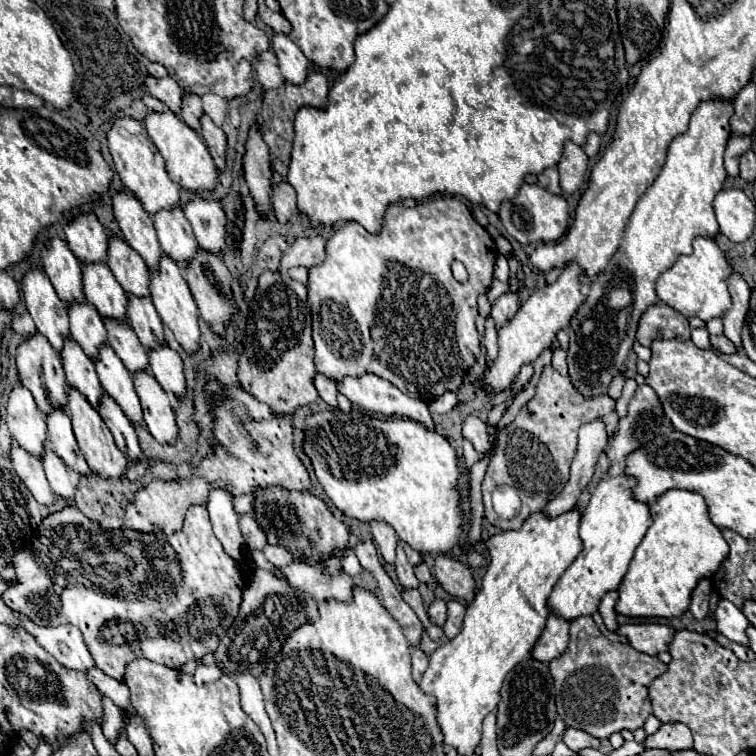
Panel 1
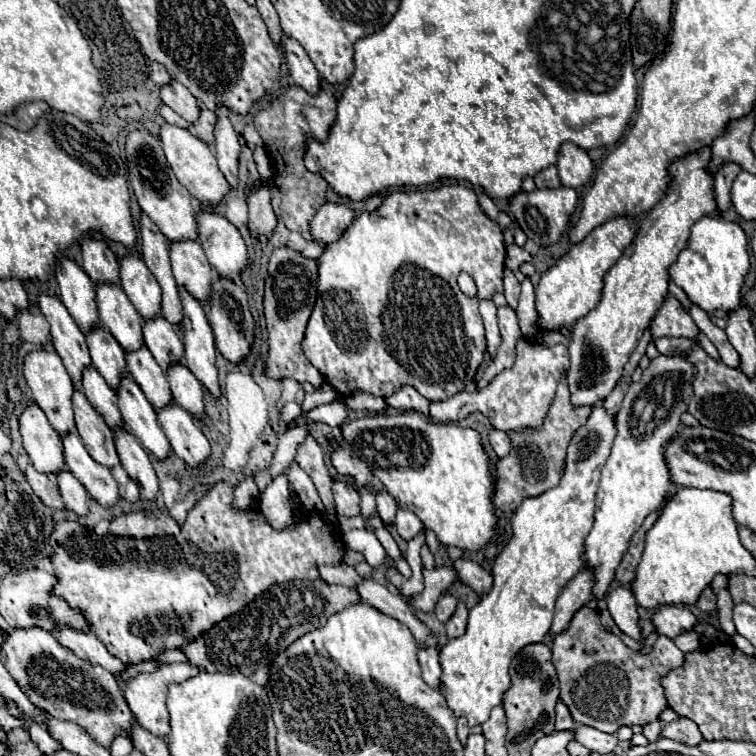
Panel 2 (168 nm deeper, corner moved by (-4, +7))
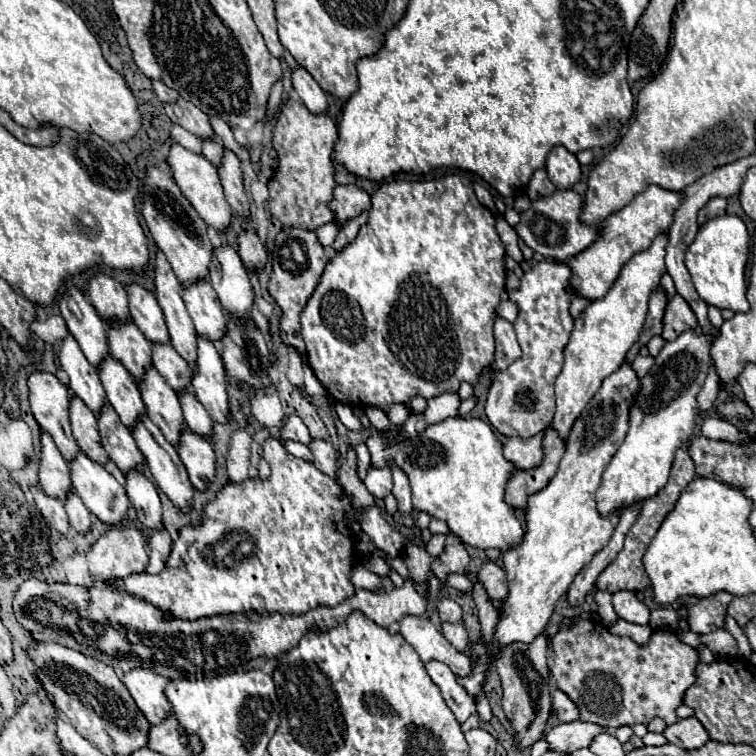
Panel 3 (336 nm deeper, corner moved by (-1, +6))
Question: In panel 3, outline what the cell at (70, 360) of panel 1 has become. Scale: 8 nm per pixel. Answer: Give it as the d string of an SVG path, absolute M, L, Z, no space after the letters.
M106 403L98 413L98 429L106 453L122 469L122 473L128 473L130 469L138 469L142 465L142 453L136 447L130 429L120 421L110 403Z

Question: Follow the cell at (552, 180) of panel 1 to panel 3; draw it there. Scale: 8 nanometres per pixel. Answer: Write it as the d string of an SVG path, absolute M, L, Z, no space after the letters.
M546 169L534 171L534 175L532 175L530 183L528 183L528 197L534 201L534 199L546 197L546 195L550 195L550 193L554 193L554 191L556 191L556 187L554 187L552 181L548 179Z

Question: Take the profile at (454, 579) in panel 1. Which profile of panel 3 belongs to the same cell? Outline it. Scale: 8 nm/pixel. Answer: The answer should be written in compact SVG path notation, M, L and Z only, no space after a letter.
M488 561L480 567L480 573L476 577L484 585L490 599L504 601L504 597L506 597L506 573L502 573L502 567Z

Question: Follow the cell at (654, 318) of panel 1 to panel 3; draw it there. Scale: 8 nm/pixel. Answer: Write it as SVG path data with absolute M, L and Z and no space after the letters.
M674 295L666 305L666 313L662 319L662 337L666 341L674 341L678 335L694 329L696 325L698 323L690 305L680 295Z

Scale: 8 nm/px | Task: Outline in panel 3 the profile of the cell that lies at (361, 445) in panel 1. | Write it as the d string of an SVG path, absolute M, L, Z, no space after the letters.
M450 417L438 425L426 427L422 435L414 439L404 437L400 429L392 429L388 431L388 435L376 431L366 439L366 447L372 455L372 467L384 469L394 461L394 465L408 475L414 509L428 513L432 519L446 521L450 533L454 533L462 543L478 549L496 547L500 551L506 551L514 547L518 541L522 541L524 525L520 519L514 517L514 509L504 503L504 487L514 465L502 457L502 443L496 439L488 423L480 419Z

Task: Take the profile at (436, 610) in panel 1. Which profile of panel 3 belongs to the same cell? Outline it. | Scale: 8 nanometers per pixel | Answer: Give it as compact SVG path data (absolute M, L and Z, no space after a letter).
M448 597L440 599L440 603L438 603L438 613L440 613L440 619L442 619L442 621L454 623L454 621L460 621L460 619L462 619L462 609L460 609L460 605L458 605L454 599L448 599Z

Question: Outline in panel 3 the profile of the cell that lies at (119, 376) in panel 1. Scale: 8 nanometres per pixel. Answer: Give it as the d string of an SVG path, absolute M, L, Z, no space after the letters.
M142 415L142 419L140 419L130 431L132 431L132 437L136 439L138 449L140 449L142 455L146 457L146 465L148 465L148 469L152 471L156 485L172 499L172 503L174 503L176 507L180 507L182 511L186 511L186 509L188 509L188 503L190 503L190 499L192 499L192 495L194 495L194 487L192 487L192 483L188 481L186 467L182 465L182 461L180 461L180 457L178 457L178 453L176 453L176 447L166 441L166 437L162 435L162 431L160 431L146 415Z

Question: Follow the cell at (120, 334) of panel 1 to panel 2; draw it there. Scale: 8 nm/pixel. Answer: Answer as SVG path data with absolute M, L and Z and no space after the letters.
M141 346L135 352L125 352L127 358L127 370L133 376L133 380L139 384L147 400L155 410L161 410L173 402L169 380L155 362L153 354L147 346Z

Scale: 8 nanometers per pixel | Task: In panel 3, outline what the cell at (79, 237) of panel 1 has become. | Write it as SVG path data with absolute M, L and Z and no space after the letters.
M98 273L90 277L86 297L104 319L116 319L116 321L130 319L126 291L122 283L118 283L114 277L106 273Z

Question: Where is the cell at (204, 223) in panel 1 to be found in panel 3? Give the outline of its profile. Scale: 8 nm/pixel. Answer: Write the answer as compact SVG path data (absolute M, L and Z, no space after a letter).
M222 243L212 251L210 283L220 303L236 317L250 317L254 291L248 281L248 271L230 243Z

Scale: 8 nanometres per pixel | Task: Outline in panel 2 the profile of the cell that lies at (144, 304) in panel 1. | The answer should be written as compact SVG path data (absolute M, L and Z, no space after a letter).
M153 318L147 320L143 326L143 336L145 336L145 346L151 350L153 358L157 364L165 370L169 364L179 364L185 356L183 342L177 336L175 328L165 320L165 318Z

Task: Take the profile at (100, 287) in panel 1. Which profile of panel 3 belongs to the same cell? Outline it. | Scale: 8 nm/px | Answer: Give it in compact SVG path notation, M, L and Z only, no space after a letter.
M132 321L108 327L108 347L110 355L118 359L136 381L140 381L142 373L152 365L150 359L152 343Z

